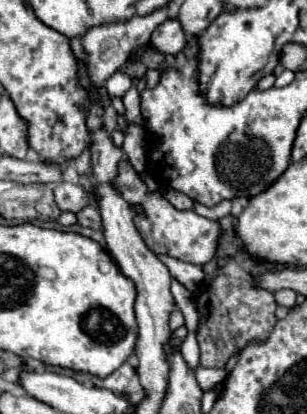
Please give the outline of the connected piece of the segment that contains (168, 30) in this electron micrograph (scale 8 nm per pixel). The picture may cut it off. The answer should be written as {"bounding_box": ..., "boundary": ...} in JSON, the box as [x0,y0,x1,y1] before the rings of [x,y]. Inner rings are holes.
{"bounding_box":[150,19,186,53],"boundary":[[[168,19],[162,25],[158,25],[158,29],[152,33],[150,37],[150,45],[162,53],[178,53],[184,49],[186,45],[186,33],[180,25],[178,19]]]}

